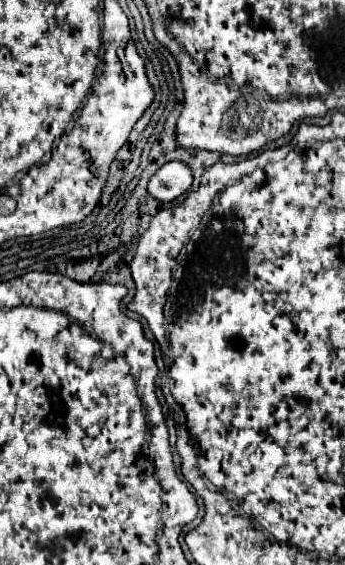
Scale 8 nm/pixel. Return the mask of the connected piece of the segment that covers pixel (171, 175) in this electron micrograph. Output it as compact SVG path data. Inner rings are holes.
M169 161L165 163L149 181L149 193L163 201L175 201L181 197L193 183L193 171L183 161Z

